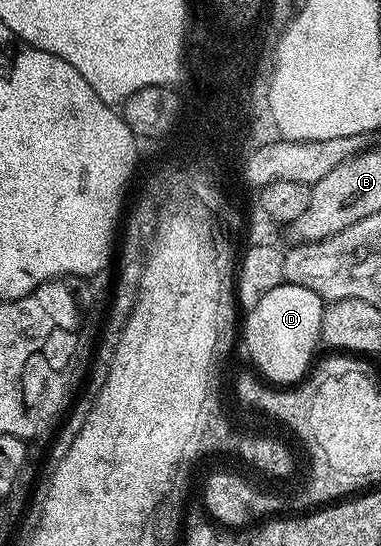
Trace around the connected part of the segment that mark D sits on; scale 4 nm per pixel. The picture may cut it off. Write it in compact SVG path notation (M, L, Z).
M284 281L247 311L243 318L245 350L262 379L273 384L297 384L310 373L313 353L319 350L325 307L326 303L311 288Z

